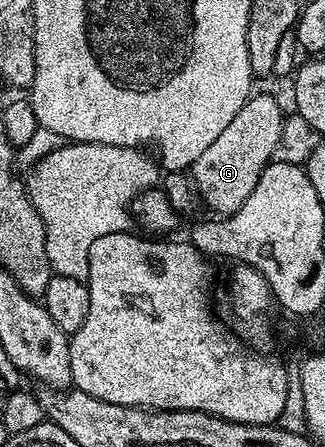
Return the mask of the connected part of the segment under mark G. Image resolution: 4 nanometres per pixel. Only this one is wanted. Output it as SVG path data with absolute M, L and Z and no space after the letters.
M256 92L247 100L245 107L241 107L241 111L237 111L237 115L233 115L229 127L225 127L225 131L221 131L221 135L217 135L216 141L191 165L189 177L198 196L202 200L204 197L208 207L215 212L212 214L230 215L235 213L245 203L245 199L249 199L253 187L257 187L257 179L263 174L265 167L271 164L275 156L277 139L281 135L284 116L285 110L279 106L277 98L270 97L267 93Z

